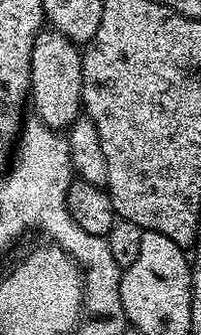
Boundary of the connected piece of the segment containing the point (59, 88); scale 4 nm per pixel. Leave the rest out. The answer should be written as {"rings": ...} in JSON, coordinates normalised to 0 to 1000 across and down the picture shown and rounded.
{"rings":[[[254,84],[204,87],[169,119],[169,155],[149,155],[149,316],[169,325],[174,349],[264,382],[333,382],[403,349],[408,340],[408,191],[398,188],[408,149],[373,125],[353,125],[308,96]]]}

